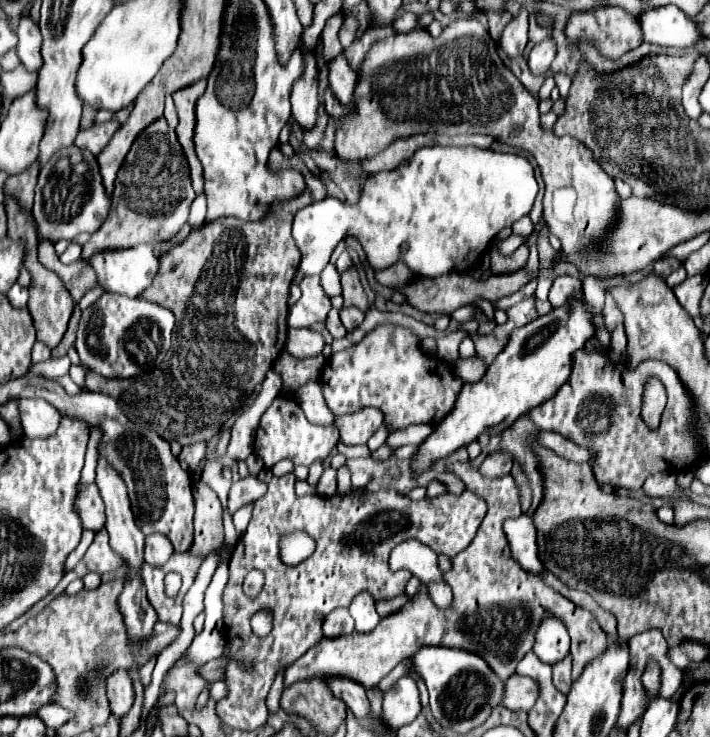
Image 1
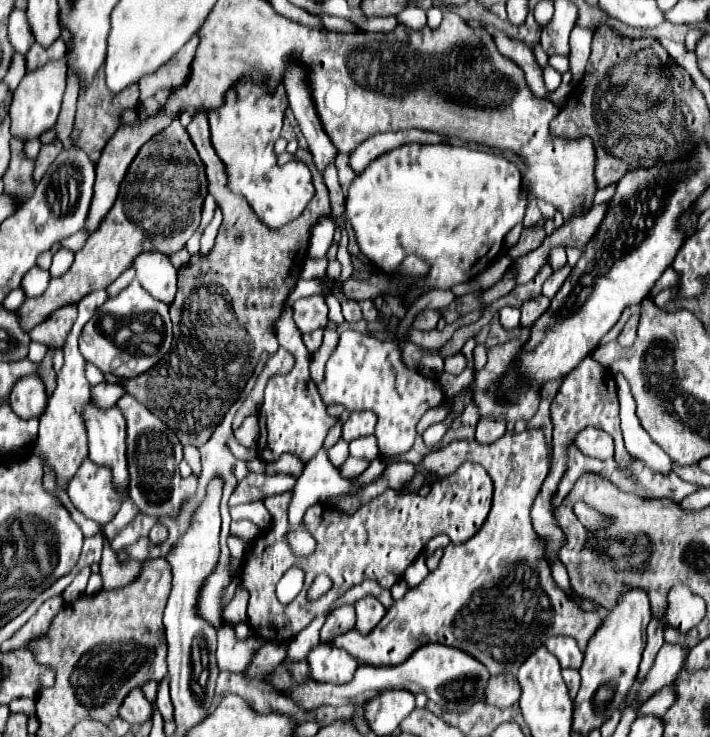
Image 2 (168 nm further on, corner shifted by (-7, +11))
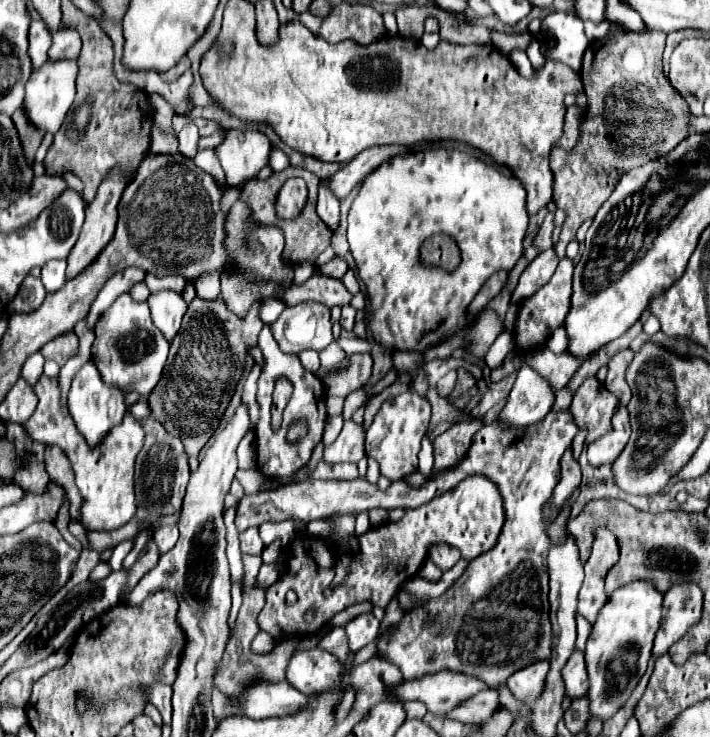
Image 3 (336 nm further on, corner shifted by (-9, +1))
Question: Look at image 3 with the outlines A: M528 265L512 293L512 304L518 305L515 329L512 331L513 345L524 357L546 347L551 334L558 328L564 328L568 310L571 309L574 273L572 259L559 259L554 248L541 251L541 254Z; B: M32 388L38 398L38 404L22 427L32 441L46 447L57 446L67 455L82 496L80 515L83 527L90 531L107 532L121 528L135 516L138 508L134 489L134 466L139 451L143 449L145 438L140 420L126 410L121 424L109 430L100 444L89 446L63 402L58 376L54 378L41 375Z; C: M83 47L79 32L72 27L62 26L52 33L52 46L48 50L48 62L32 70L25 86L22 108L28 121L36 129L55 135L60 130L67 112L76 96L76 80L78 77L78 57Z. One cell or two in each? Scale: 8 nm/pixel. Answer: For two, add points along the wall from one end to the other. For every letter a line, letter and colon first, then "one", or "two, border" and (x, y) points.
A: two, border (560, 259), (551, 277), (517, 304)
B: one
C: two, border (77, 59), (63, 58), (48, 61)

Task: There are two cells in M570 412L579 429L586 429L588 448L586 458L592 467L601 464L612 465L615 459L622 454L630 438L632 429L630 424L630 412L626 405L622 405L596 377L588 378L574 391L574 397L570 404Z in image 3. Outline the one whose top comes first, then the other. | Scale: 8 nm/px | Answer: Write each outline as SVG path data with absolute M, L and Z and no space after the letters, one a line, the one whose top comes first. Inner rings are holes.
M596 377L588 378L574 391L570 412L579 429L588 431L587 442L611 433L612 417L619 400Z
M616 405L612 417L611 433L604 434L597 440L587 442L586 458L592 467L601 464L612 465L615 459L622 454L630 438L632 429L630 424L630 412L626 405Z

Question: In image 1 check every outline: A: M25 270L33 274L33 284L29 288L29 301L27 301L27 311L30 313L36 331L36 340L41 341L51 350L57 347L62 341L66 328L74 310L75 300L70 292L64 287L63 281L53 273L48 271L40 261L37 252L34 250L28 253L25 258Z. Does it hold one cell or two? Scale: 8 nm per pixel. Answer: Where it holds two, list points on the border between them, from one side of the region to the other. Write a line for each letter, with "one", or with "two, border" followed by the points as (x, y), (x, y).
A: one

